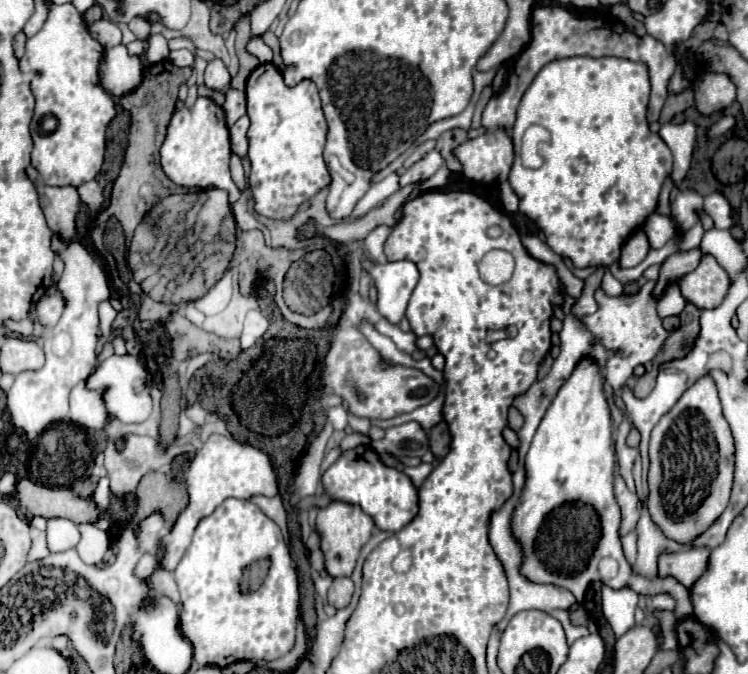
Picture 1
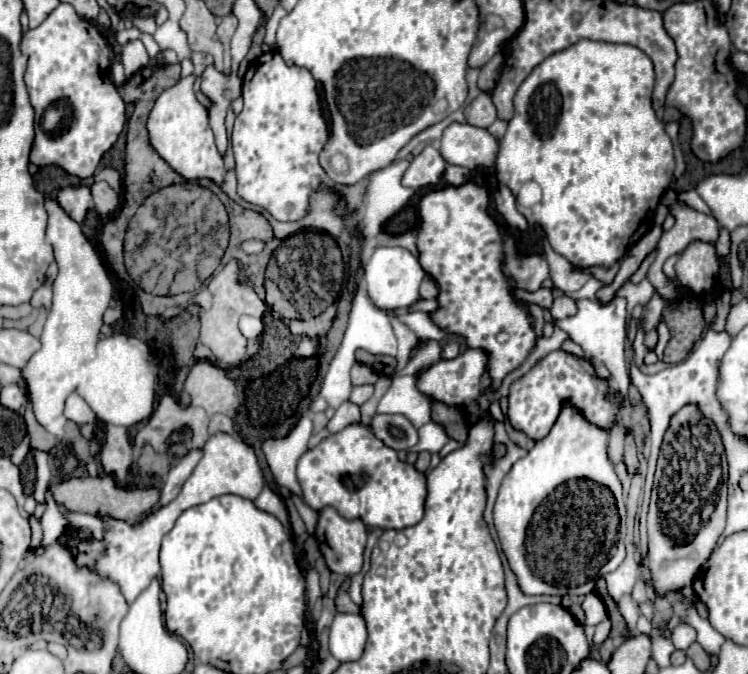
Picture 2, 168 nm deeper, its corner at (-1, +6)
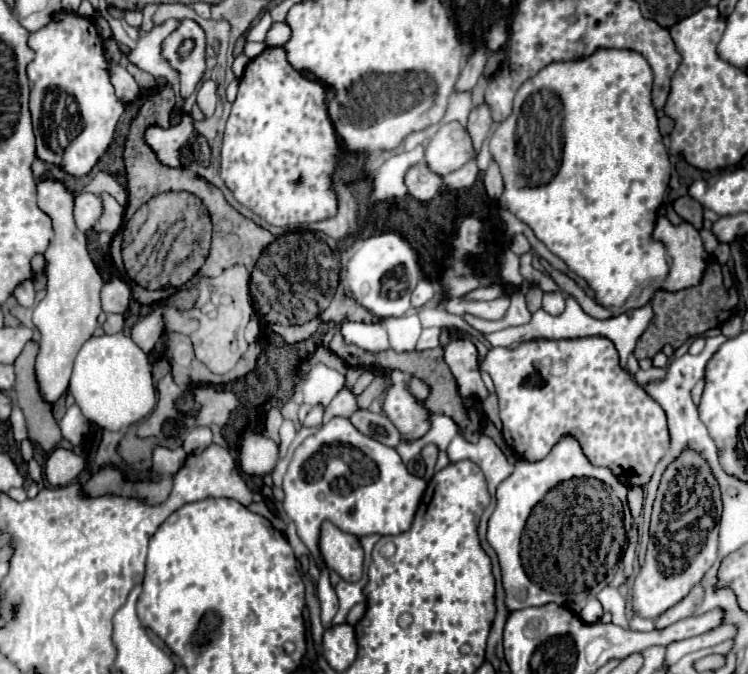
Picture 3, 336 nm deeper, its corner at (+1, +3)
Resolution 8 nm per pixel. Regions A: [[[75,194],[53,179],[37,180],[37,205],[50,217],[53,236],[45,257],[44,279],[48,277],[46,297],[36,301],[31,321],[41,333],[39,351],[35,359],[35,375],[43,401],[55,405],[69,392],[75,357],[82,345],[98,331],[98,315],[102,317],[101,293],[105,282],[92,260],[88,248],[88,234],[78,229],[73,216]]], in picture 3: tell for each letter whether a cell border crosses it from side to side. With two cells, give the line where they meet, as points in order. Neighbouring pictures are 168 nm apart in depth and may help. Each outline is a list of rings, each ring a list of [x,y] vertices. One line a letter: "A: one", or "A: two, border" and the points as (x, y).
A: one

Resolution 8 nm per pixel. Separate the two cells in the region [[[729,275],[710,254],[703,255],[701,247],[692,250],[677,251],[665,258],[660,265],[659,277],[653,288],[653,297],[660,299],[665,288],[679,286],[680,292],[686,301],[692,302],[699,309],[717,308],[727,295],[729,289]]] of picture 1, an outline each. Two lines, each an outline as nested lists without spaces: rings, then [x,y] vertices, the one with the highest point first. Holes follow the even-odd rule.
[[[695,247],[692,250],[677,251],[665,258],[660,265],[659,277],[653,288],[653,297],[660,299],[665,288],[677,286],[679,280],[697,268],[699,261],[703,258],[701,247]]]
[[[705,254],[697,268],[685,274],[677,286],[686,301],[699,309],[717,308],[727,295],[729,275],[710,254]]]

